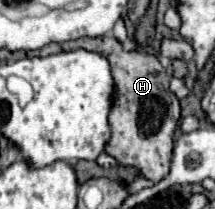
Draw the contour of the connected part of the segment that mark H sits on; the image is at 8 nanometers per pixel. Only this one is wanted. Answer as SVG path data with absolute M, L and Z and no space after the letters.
M80 37L74 41L64 41L64 43L50 43L38 51L28 51L24 55L28 57L44 57L60 51L72 51L72 49L88 49L88 51L98 51L110 61L114 83L116 83L116 93L114 93L114 103L110 109L110 127L112 127L112 137L110 143L106 145L106 153L110 153L114 159L118 159L120 165L124 167L134 167L140 177L156 183L166 175L170 169L170 155L172 155L172 143L174 143L174 131L180 121L180 103L174 93L168 89L168 77L166 71L162 69L160 61L156 55L144 53L144 51L124 51L122 43L112 37Z

